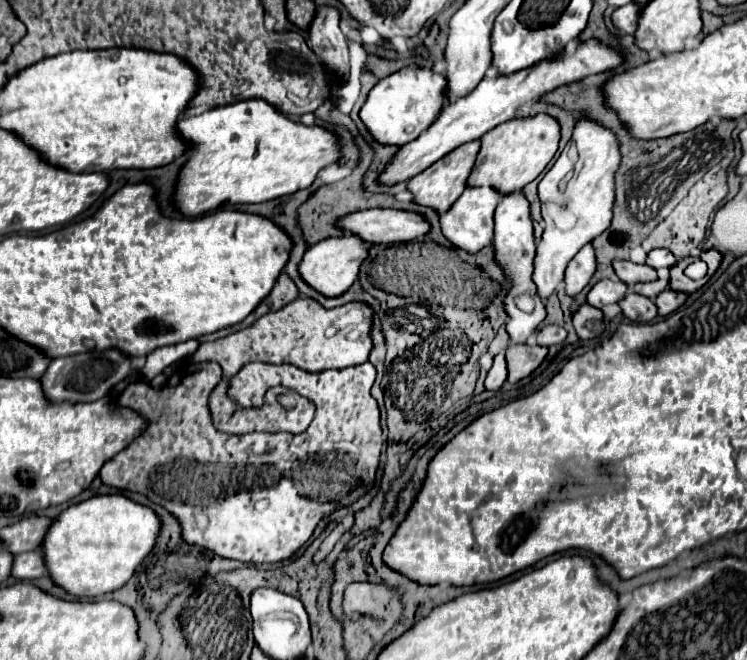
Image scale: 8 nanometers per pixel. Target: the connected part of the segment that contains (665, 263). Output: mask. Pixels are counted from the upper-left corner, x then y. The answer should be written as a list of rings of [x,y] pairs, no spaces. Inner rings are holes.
[[[663,248],[661,250],[651,250],[649,256],[647,256],[647,264],[651,268],[655,268],[655,270],[659,270],[659,268],[671,268],[675,264],[675,256],[671,252],[663,250]]]

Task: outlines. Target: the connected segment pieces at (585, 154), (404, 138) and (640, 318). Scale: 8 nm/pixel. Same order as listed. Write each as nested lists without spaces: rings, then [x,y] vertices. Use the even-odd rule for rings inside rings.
[[[583,114],[573,130],[573,138],[563,148],[551,170],[539,182],[545,232],[535,256],[533,282],[543,302],[563,282],[569,260],[591,240],[611,226],[615,206],[615,174],[621,166],[617,134],[603,122]]]
[[[411,64],[405,66],[387,78],[379,80],[369,92],[367,102],[363,104],[359,116],[381,144],[407,144],[421,136],[441,114],[447,104],[447,78],[441,72],[435,72],[433,66]]]
[[[627,294],[623,300],[619,300],[619,306],[623,314],[633,322],[651,322],[657,316],[653,300],[639,294]]]

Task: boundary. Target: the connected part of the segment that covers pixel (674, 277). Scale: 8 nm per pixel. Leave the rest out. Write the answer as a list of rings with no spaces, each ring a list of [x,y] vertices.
[[[681,261],[671,268],[669,288],[671,288],[671,290],[679,290],[679,292],[685,292],[685,294],[691,294],[691,292],[699,290],[707,280],[689,280],[689,278],[683,274],[683,264],[687,264],[687,262]]]

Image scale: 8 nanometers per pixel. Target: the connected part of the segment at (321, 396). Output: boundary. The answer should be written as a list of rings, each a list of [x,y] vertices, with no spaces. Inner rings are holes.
[[[183,362],[177,368],[175,376],[171,376],[161,390],[153,390],[147,382],[131,382],[117,396],[117,404],[141,412],[151,420],[151,426],[147,428],[147,432],[143,432],[143,436],[139,436],[139,440],[131,442],[123,452],[107,460],[99,476],[109,486],[115,486],[119,490],[141,492],[151,502],[171,510],[181,520],[183,536],[191,544],[209,548],[219,556],[249,562],[249,564],[281,562],[285,558],[291,558],[311,538],[313,530],[325,516],[329,516],[337,508],[349,506],[351,500],[359,500],[359,496],[363,496],[373,486],[375,472],[379,468],[383,454],[381,412],[377,400],[371,396],[371,386],[375,384],[377,370],[371,362],[341,368],[341,370],[337,368],[323,370],[323,372],[307,372],[293,364],[279,364],[279,366],[263,364],[263,362],[245,364],[241,372],[231,378],[231,386],[229,386],[231,398],[235,398],[241,406],[245,408],[261,406],[265,392],[271,386],[291,386],[301,396],[309,400],[317,400],[317,414],[313,422],[305,432],[297,436],[287,432],[279,432],[279,434],[253,432],[253,434],[235,436],[215,430],[211,424],[207,398],[219,378],[221,378],[221,366],[217,362],[197,362],[197,364]],[[253,438],[263,442],[291,442],[293,438],[311,438],[311,442],[323,442],[323,444],[317,444],[317,448],[313,450],[309,448],[311,442],[303,442],[307,446],[303,456],[295,460],[289,458],[283,466],[279,466],[279,460],[271,462],[269,456],[259,454],[259,446],[257,448],[253,446]],[[337,442],[351,442],[351,452],[337,450]],[[207,462],[215,464],[217,468],[207,470]],[[195,480],[205,480],[205,484],[215,484],[215,486],[195,486]]]

